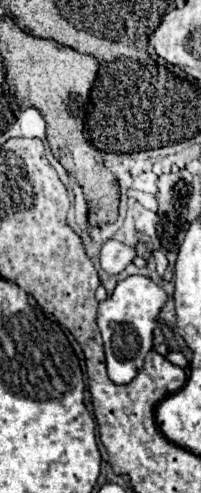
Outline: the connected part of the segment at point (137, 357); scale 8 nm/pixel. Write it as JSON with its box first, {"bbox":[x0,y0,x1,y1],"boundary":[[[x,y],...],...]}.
{"bbox":[98,276,166,384],"boundary":[[[130,276],[124,282],[118,282],[114,294],[100,302],[98,308],[98,326],[104,340],[108,378],[114,384],[130,384],[138,374],[138,364],[144,362],[146,354],[152,348],[152,330],[160,308],[166,302],[162,286],[152,282],[146,276]]]}

